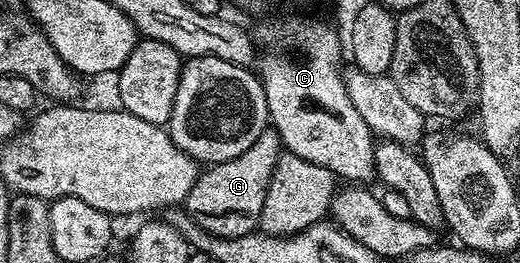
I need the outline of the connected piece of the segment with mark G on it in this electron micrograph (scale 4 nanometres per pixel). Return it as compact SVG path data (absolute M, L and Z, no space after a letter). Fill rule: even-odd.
M266 127L263 135L235 159L227 159L218 165L210 165L198 176L195 187L185 196L183 208L190 219L199 223L203 231L216 237L242 237L258 228L263 199L275 171L275 163L283 152L281 136L276 129Z

